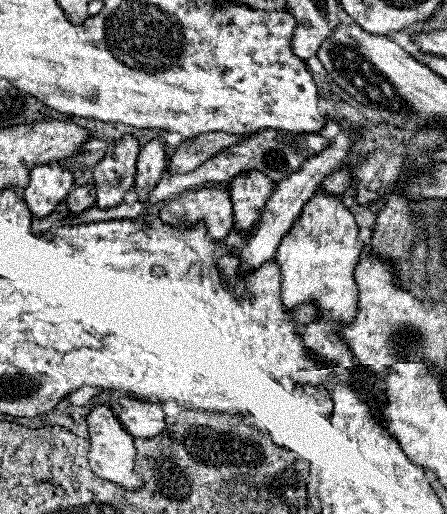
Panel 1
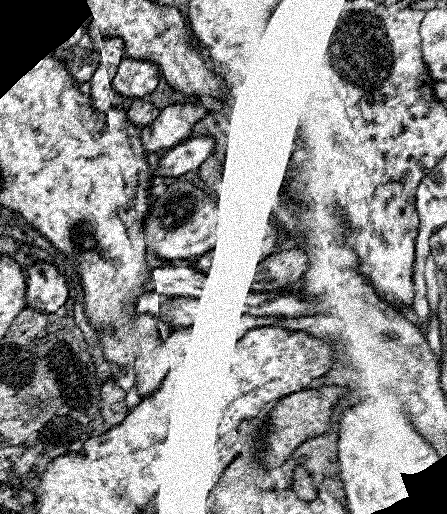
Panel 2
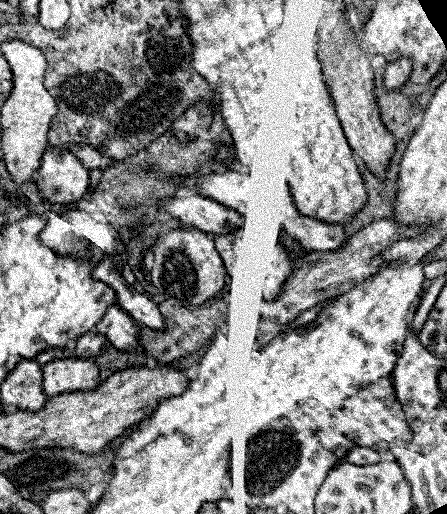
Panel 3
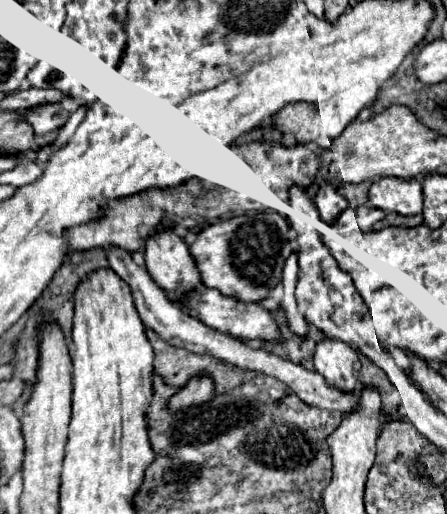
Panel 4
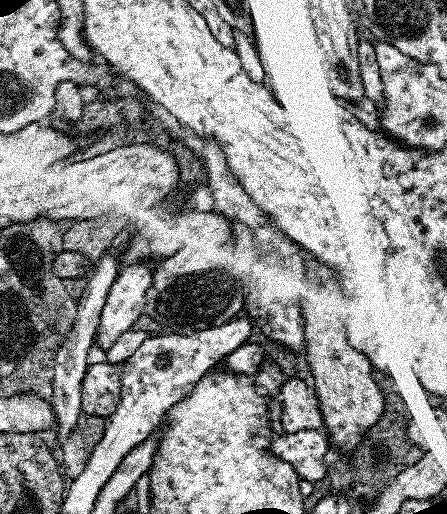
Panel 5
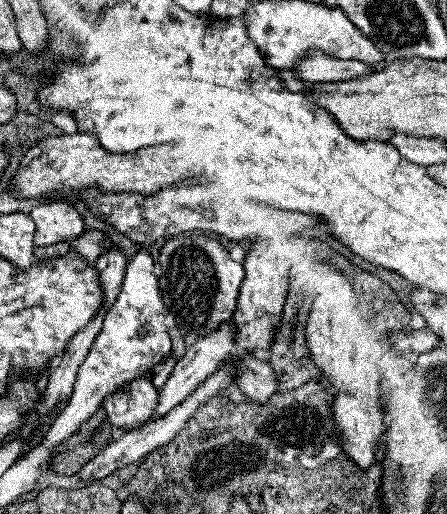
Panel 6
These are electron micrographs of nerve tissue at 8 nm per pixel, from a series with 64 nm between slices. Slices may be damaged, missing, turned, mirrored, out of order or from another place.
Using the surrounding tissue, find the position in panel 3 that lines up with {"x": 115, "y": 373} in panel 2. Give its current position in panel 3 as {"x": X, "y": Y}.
{"x": 185, "y": 138}

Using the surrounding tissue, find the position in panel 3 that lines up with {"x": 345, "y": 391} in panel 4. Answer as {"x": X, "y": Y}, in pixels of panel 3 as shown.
{"x": 47, "y": 158}

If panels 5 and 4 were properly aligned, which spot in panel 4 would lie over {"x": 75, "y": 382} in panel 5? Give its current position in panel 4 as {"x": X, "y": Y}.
{"x": 330, "y": 389}

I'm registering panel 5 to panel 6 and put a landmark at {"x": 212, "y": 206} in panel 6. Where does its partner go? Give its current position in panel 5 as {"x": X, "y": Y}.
{"x": 273, "y": 259}

